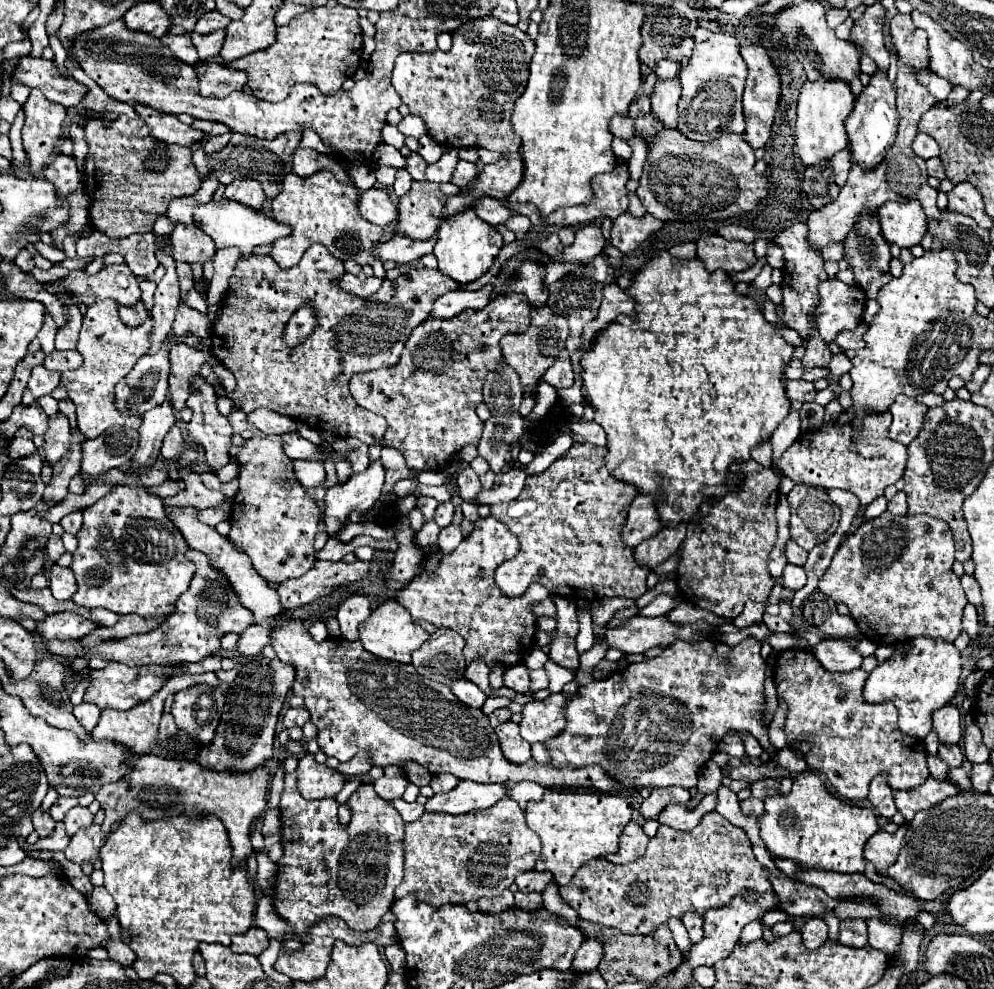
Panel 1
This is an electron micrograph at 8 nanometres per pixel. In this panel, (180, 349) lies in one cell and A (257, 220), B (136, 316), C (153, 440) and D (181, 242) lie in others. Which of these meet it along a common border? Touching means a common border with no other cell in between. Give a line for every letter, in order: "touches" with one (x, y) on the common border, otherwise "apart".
A: apart
B: apart
C: touches (172, 405)
D: apart

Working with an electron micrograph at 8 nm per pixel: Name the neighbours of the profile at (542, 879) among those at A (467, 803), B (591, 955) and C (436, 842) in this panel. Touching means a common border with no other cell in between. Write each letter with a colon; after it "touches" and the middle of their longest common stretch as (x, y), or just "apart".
A: apart
B: apart
C: touches (522, 873)

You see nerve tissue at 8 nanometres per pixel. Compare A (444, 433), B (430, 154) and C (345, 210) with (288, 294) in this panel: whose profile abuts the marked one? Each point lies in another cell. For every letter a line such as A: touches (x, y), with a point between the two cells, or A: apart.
A: touches (379, 369)
B: apart
C: touches (303, 255)

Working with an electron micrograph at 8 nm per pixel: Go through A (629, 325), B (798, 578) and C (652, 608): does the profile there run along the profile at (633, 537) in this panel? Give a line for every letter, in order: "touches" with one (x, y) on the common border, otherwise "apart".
A: touches (654, 505)
B: apart
C: apart

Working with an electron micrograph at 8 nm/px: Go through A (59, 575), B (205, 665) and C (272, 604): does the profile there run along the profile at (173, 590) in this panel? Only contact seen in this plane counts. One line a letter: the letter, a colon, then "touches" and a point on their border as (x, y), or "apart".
A: touches (75, 581)
B: apart
C: touches (176, 527)

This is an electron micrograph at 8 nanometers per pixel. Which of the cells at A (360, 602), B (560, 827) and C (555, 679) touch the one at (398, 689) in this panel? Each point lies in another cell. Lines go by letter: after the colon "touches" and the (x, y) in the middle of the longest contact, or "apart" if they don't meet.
A: touches (348, 641)
B: touches (586, 790)
C: apart

